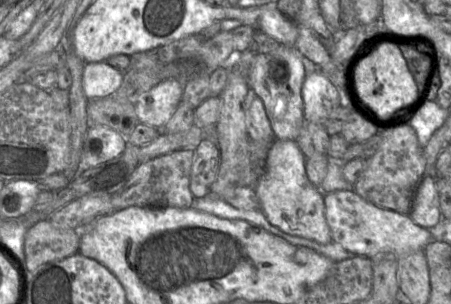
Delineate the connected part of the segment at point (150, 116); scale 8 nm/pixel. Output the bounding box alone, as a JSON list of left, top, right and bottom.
[135,80,184,130]

